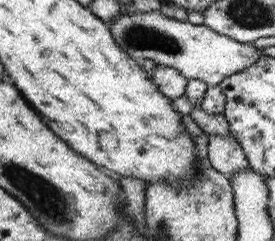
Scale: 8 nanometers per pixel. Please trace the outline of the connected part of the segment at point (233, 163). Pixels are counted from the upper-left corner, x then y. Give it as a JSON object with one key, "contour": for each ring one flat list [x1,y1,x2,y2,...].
{"contour":[[210,135,207,138,207,157,210,166,227,178,240,169,248,169,245,154,238,144,228,135]]}

